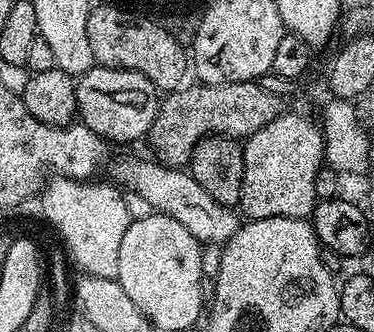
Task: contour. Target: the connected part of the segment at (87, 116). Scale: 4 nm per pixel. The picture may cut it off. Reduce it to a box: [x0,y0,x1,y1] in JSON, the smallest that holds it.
[75,64,161,141]

